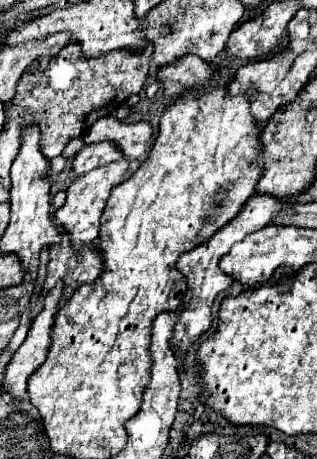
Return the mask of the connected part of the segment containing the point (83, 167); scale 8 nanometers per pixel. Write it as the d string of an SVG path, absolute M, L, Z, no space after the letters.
M103 140L103 142L95 142L95 144L87 144L73 160L73 168L77 174L85 174L93 168L99 168L99 166L105 166L109 162L115 162L115 160L121 160L123 158L123 152L121 148L111 142L111 140Z

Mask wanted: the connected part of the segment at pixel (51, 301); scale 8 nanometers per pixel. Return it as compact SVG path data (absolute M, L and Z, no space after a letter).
M57 282L57 288L51 288L51 292L45 296L43 300L43 310L35 316L33 324L31 324L31 330L25 338L25 342L19 346L19 350L13 354L11 362L7 364L5 368L5 378L3 378L3 386L1 390L5 388L5 392L11 396L11 400L15 404L21 404L21 402L27 402L27 378L37 370L37 366L43 364L43 360L47 358L47 352L49 352L49 346L51 346L51 336L53 336L53 320L55 320L55 314L59 310L59 300L63 296L63 282Z

